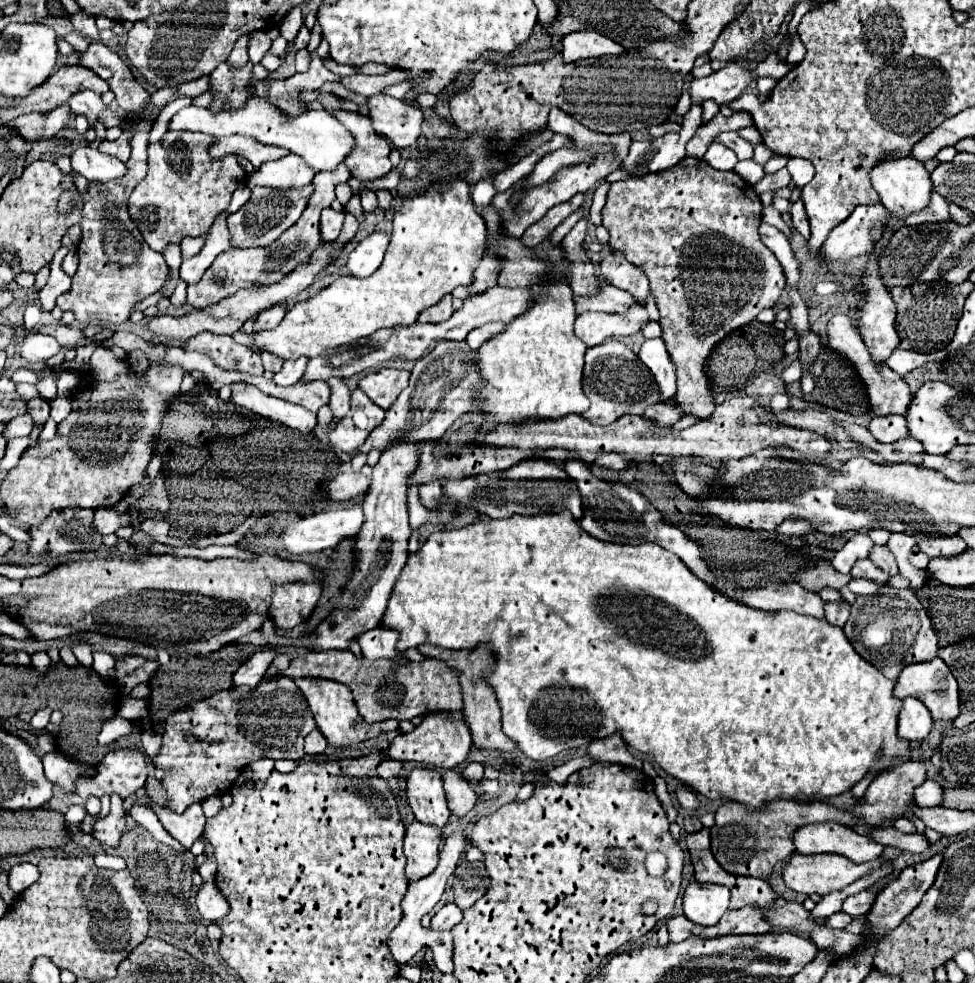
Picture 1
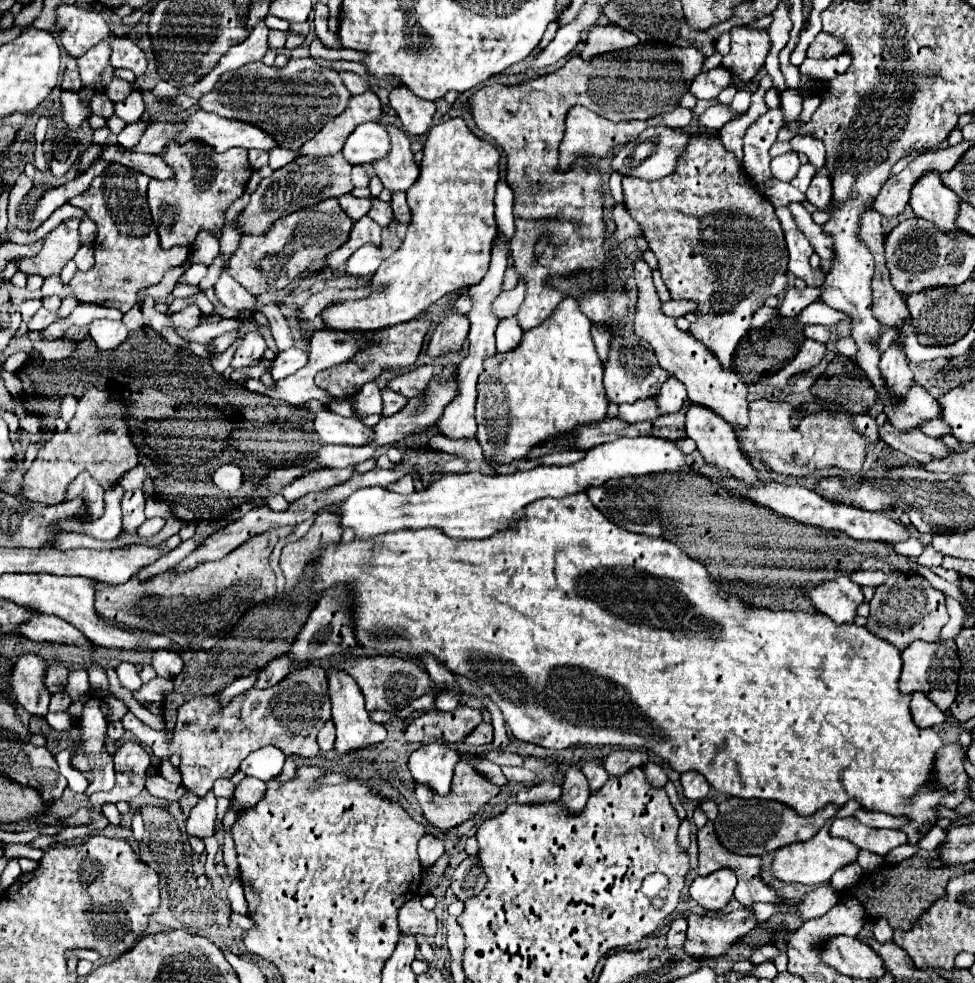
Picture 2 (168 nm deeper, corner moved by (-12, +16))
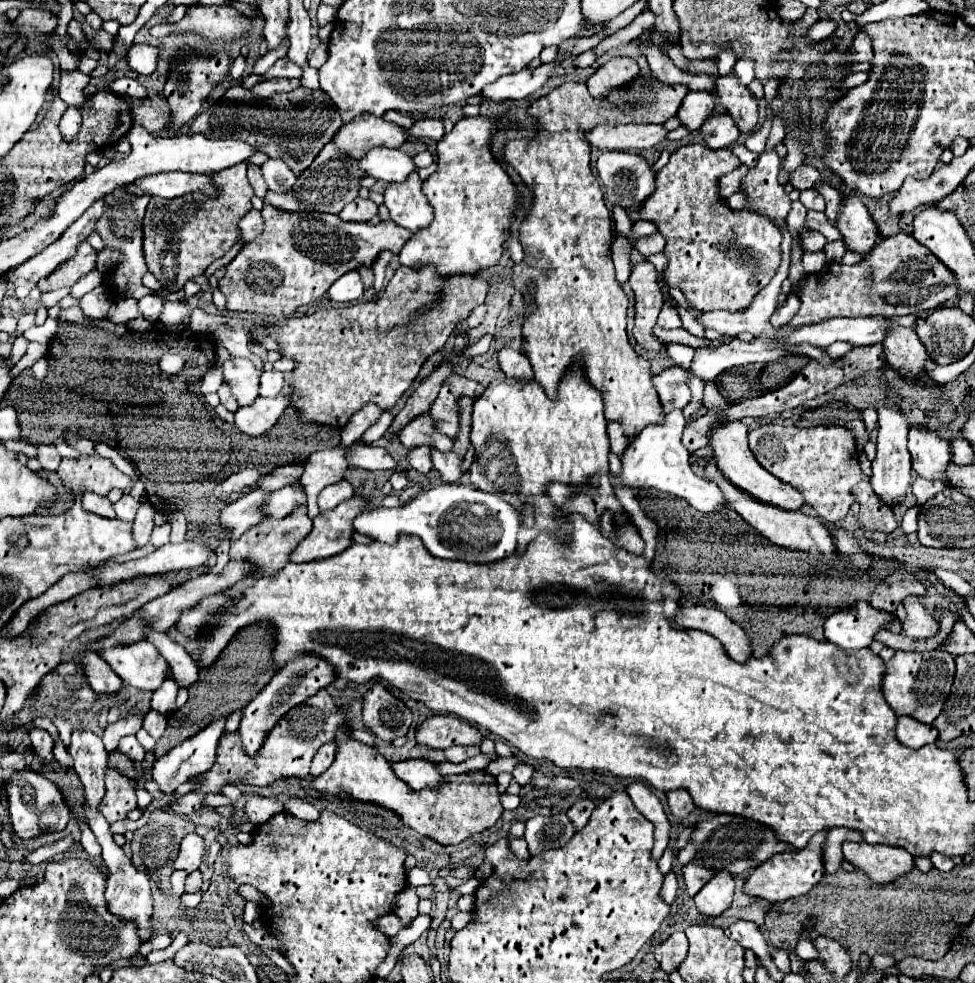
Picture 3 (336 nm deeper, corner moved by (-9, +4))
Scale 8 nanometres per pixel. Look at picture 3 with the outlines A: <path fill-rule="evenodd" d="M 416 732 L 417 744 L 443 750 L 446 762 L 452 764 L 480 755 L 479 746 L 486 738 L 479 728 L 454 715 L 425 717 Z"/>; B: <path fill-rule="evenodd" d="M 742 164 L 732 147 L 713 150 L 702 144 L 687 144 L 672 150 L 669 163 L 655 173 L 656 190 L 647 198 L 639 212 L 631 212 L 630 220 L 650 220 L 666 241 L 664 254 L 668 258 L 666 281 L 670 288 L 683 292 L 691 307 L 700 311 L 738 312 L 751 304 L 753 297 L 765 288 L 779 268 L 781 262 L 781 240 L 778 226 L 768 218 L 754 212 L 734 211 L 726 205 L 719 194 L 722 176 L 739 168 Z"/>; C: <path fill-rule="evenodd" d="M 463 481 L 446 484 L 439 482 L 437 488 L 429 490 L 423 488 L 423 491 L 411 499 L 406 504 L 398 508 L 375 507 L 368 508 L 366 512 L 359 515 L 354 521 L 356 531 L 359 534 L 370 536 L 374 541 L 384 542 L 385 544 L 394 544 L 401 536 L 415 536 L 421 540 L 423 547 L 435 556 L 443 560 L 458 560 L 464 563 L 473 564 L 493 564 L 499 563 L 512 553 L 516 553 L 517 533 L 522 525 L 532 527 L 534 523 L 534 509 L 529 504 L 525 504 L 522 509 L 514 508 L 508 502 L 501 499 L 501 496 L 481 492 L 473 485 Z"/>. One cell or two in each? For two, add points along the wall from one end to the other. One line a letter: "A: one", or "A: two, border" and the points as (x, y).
A: two, border (478, 747), (476, 745), (450, 745), (443, 750)
B: one
C: one

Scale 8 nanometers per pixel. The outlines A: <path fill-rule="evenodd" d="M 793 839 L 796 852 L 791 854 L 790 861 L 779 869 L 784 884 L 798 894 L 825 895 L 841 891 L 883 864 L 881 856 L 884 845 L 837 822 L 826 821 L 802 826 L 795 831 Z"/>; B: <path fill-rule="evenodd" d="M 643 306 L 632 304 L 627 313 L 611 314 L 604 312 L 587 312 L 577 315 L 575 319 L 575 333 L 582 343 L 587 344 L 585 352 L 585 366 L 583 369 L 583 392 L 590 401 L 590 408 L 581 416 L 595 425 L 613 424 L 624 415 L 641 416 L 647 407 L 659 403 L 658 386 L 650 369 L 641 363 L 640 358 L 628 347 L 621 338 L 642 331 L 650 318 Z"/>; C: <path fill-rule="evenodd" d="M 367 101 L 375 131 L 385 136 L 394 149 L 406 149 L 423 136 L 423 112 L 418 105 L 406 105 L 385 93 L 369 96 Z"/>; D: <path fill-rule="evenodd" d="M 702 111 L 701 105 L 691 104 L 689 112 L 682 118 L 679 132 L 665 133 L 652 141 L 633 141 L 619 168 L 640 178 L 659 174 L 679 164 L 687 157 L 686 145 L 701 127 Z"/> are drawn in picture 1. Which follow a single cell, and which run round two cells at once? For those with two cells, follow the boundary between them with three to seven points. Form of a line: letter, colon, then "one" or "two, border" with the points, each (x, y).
A: two, border (796, 852), (805, 854), (837, 853), (844, 855), (854, 862), (880, 859)
B: two, border (620, 338), (608, 338), (601, 343), (587, 348)
C: one
D: one

